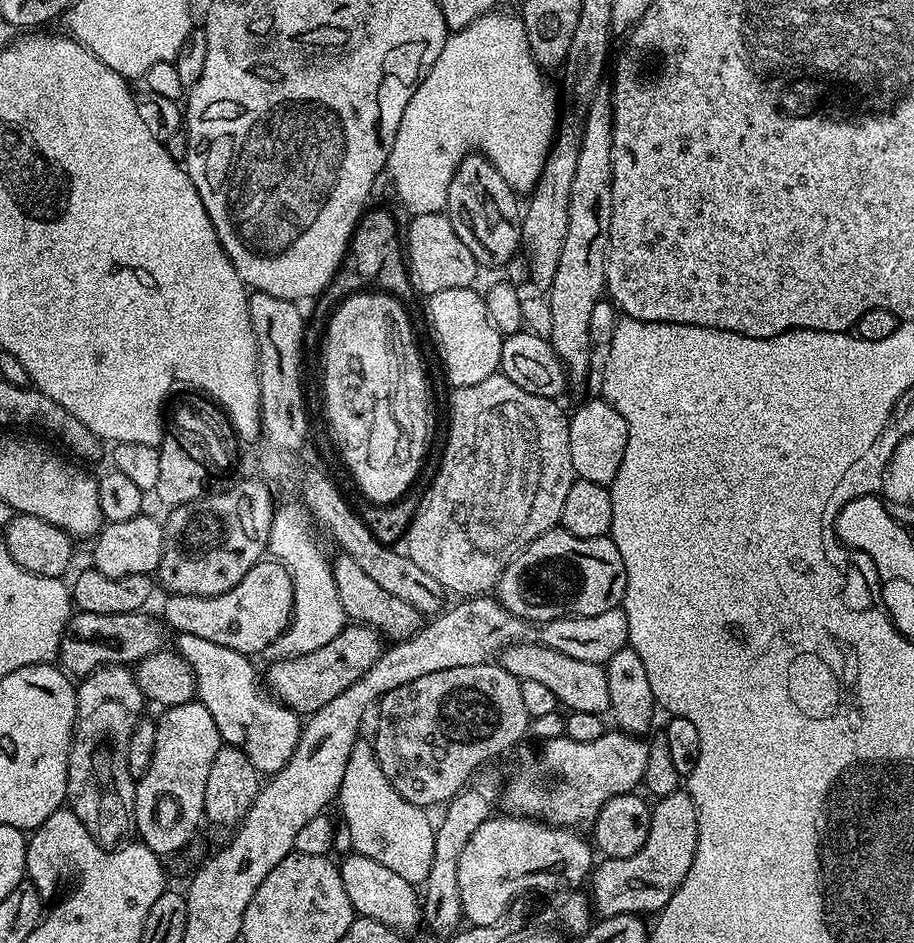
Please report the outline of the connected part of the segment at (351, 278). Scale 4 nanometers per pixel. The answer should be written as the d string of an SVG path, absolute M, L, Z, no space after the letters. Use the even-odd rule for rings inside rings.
M384 208L365 211L352 231L352 239L348 241L348 251L339 270L333 274L332 280L320 293L316 304L316 316L321 322L327 321L337 307L356 293L365 290L379 290L397 298L413 295L412 283L408 281L406 256L402 251L402 228Z

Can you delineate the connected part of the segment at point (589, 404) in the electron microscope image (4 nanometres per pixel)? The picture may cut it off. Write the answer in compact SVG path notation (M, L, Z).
M603 398L588 400L576 413L571 413L568 433L573 473L586 482L611 485L618 474L618 466L622 466L622 454L626 454L626 418L622 418L622 414L618 414L618 410Z

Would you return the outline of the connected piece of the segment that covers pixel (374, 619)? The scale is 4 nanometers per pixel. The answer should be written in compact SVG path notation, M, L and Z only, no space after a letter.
M343 554L337 555L337 557L337 560L331 561L334 586L338 590L338 602L342 602L342 610L349 621L366 624L392 642L408 640L419 631L422 617L418 610L414 610L414 606L410 606L406 602L402 602L402 598L394 598L394 594L382 590L382 586L378 586L378 582L372 581L367 576L366 570L362 570L362 566L358 566L358 562L354 562L354 558Z

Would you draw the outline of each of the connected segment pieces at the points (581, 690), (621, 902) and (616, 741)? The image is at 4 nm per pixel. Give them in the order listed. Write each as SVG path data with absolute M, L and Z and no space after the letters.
M533 642L509 645L498 656L501 668L514 674L519 681L529 680L545 684L556 699L557 705L564 704L568 712L585 712L586 714L604 714L612 707L610 686L607 671L594 662L578 662L578 658L570 658L570 654L562 654L546 645Z
M677 790L661 796L651 805L650 834L642 850L630 858L604 858L590 876L590 899L601 917L614 914L658 914L670 902L674 890L682 886L696 857L698 814L687 791Z
M608 730L594 742L574 742L566 735L545 740L536 757L524 764L504 788L505 813L569 830L591 829L610 798L641 787L648 746L643 739Z

